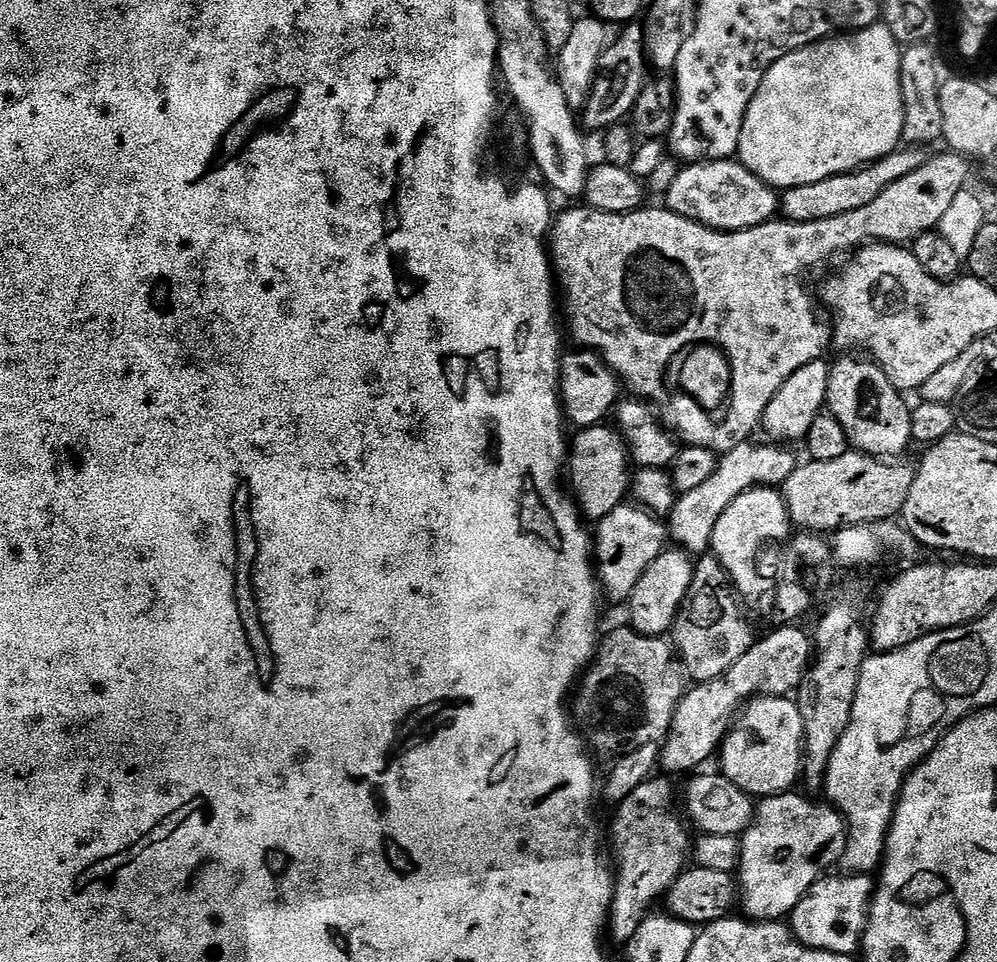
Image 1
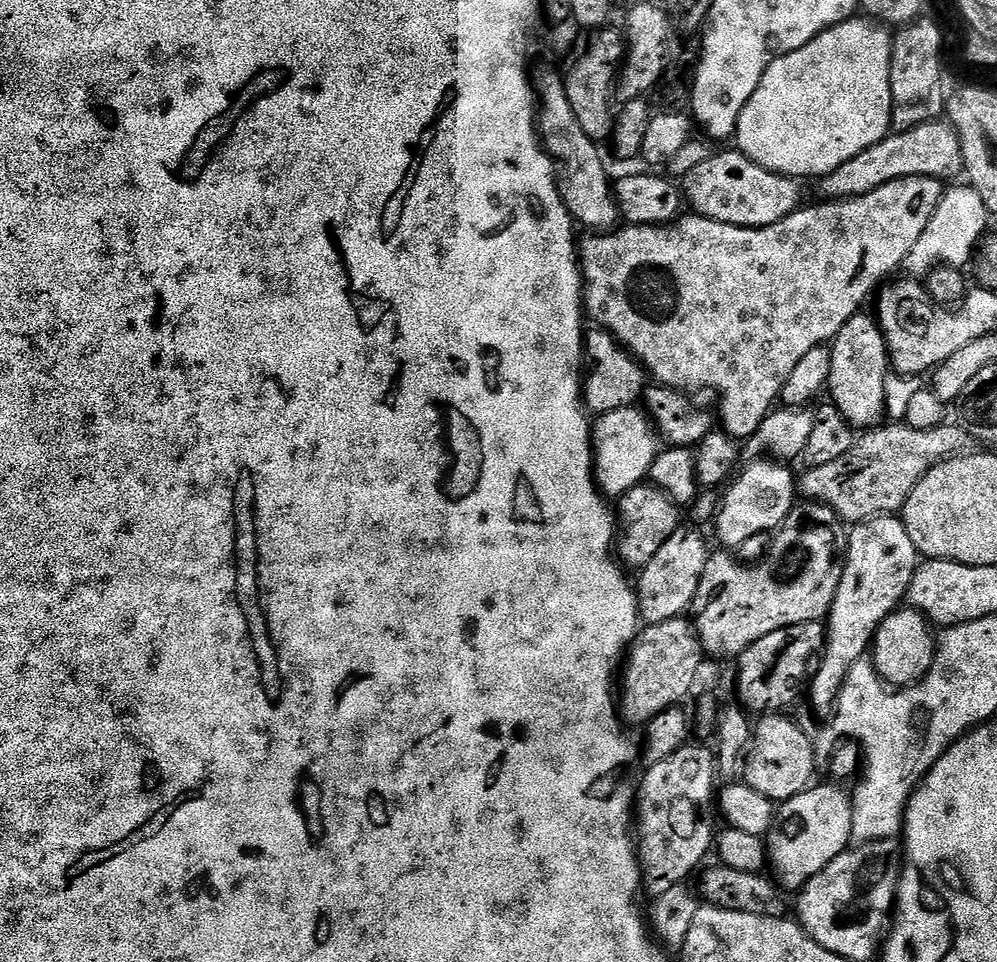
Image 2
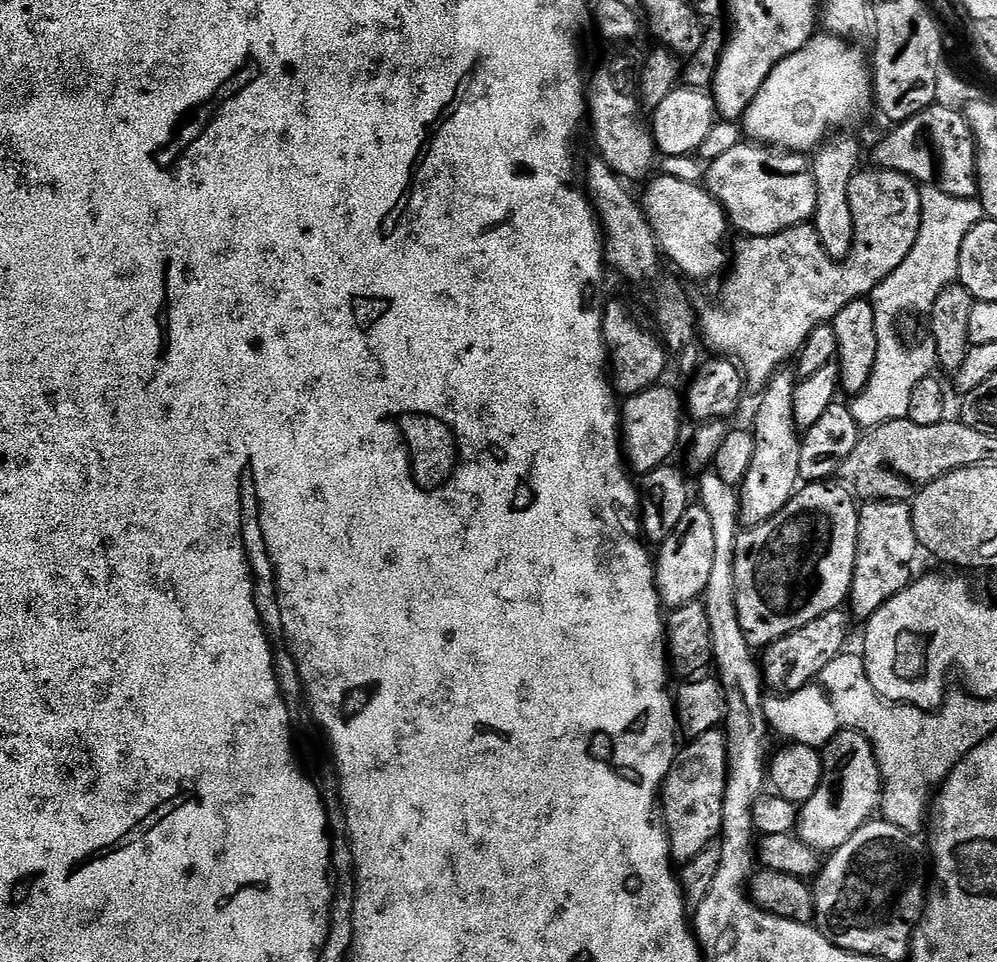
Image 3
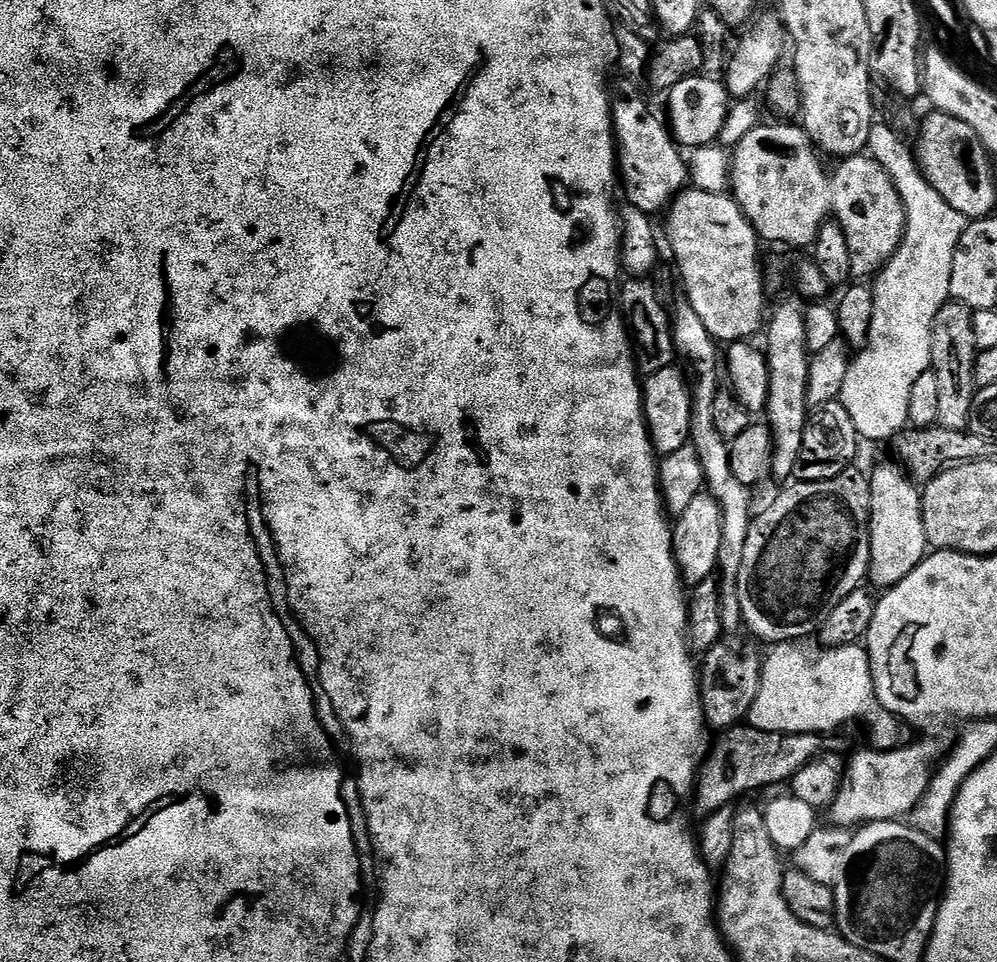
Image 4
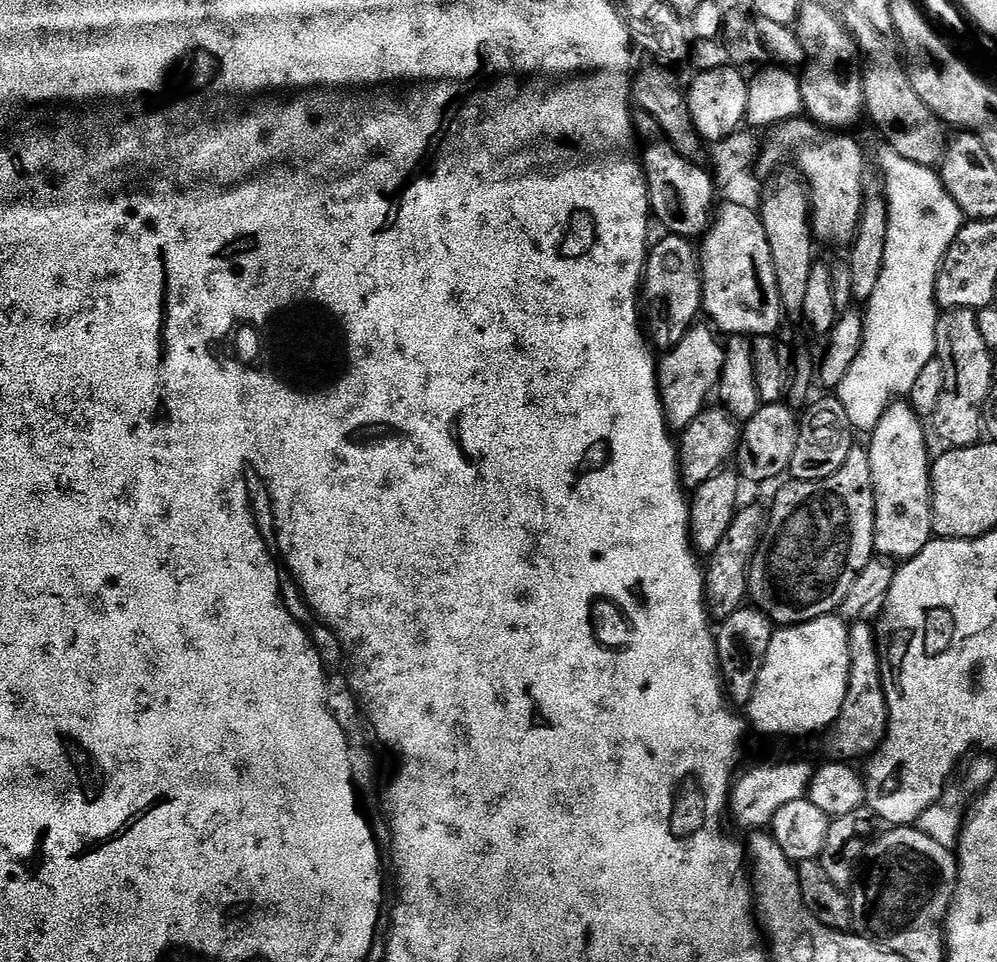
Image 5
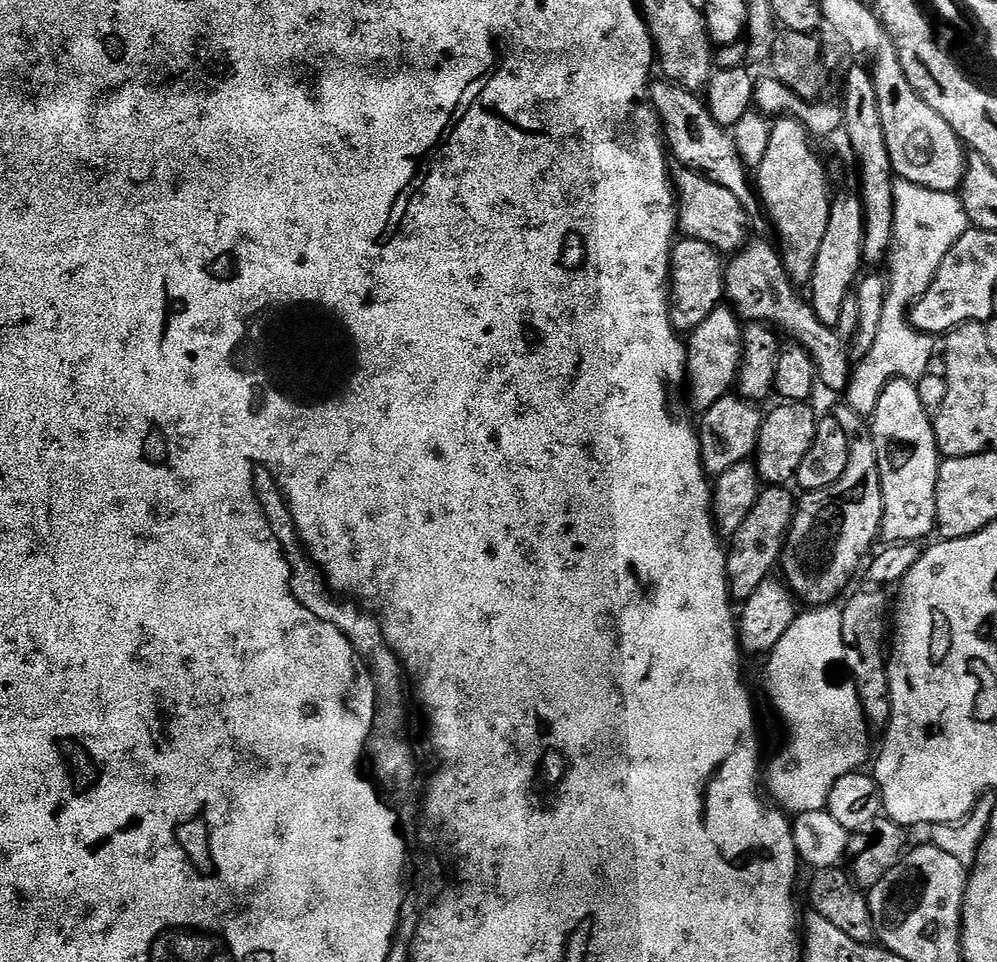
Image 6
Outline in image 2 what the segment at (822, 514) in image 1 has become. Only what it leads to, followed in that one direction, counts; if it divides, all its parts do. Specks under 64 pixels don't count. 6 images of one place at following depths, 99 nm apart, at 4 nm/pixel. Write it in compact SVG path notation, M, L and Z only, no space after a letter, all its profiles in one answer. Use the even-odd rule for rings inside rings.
M884 422L877 427L867 429L853 439L850 450L846 450L842 458L828 463L827 466L808 468L805 476L799 477L799 495L805 501L830 506L848 526L861 524L862 521L875 516L899 513L904 507L906 498L910 498L914 486L922 482L924 475L935 464L942 460L951 460L954 456L965 455L973 447L971 444L974 444L974 440L968 435L967 428L959 423L956 423L957 425L952 423L946 422L934 430L914 430L903 422Z

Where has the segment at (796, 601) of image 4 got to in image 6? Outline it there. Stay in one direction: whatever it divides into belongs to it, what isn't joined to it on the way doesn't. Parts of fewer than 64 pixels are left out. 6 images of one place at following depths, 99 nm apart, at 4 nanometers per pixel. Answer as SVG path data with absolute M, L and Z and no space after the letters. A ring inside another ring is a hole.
M840 402L834 415L852 444L846 470L838 482L822 490L803 493L796 500L792 524L784 543L784 555L778 565L779 571L784 571L782 579L793 597L800 602L805 600L808 606L831 605L835 601L832 599L851 582L860 563L862 568L866 557L873 551L872 543L876 536L878 540L881 535L882 482L872 425L846 402Z

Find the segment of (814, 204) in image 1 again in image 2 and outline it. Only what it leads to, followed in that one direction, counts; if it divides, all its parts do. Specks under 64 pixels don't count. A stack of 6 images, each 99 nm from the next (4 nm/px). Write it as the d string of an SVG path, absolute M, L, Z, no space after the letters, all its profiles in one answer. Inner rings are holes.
M943 119L931 120L922 126L914 126L914 130L905 132L893 131L882 142L870 146L870 150L862 150L862 154L854 154L850 162L842 162L838 170L819 177L820 192L825 201L853 200L859 196L870 194L870 190L878 190L878 186L886 186L886 182L894 182L898 178L934 178L941 182L952 182L956 175L964 172L962 158L962 142L952 125Z

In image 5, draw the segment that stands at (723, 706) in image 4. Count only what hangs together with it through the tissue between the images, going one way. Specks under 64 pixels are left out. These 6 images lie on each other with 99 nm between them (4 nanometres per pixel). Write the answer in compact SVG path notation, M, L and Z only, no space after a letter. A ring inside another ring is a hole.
M755 606L734 610L734 614L719 621L716 649L720 655L722 679L733 705L746 706L754 698L754 688L758 686L758 674L762 674L762 666L766 662L766 650L770 650L773 631L772 620Z

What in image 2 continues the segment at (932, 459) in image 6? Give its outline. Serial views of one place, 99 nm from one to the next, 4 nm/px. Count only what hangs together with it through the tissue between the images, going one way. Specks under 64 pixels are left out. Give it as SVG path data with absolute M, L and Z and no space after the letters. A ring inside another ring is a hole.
M889 514L875 516L861 524L851 525L848 532L848 551L844 554L844 569L842 582L838 582L838 594L834 594L834 602L826 617L826 639L824 650L810 676L806 688L806 700L812 703L812 708L818 715L827 717L836 707L836 700L844 689L846 678L854 666L854 662L865 659L869 655L876 631L889 614L901 607L902 601L908 595L908 587L918 567L918 553L914 542L910 542L910 534L906 534L906 526L899 515Z

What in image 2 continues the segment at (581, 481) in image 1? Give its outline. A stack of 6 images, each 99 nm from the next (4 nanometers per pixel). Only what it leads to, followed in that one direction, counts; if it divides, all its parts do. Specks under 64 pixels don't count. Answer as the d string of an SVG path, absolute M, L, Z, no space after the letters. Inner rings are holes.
M643 407L610 410L610 414L595 417L591 429L592 463L596 483L601 492L611 493L612 484L616 484L615 495L622 497L649 479L654 458L658 458L662 450L662 441L660 433L656 431Z

